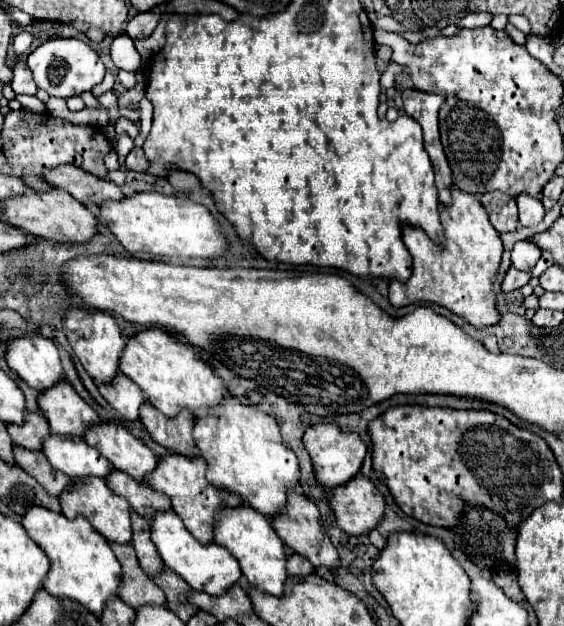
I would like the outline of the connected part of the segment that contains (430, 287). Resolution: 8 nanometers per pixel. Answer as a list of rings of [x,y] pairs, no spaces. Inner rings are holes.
[[[453,188],[451,196],[453,204],[441,210],[441,222],[447,238],[445,248],[429,242],[431,238],[419,228],[403,230],[403,242],[413,256],[413,274],[405,284],[397,280],[389,284],[389,302],[395,308],[415,302],[439,304],[465,318],[473,328],[481,330],[487,326],[495,326],[501,318],[493,294],[493,282],[501,266],[503,244],[499,232],[493,230],[485,208],[473,194]]]

